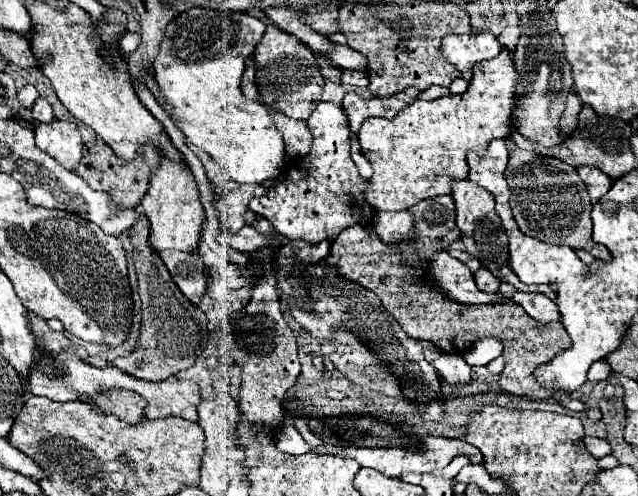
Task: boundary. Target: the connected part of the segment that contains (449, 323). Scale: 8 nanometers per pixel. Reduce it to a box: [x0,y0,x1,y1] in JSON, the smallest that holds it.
[325,196,569,400]

